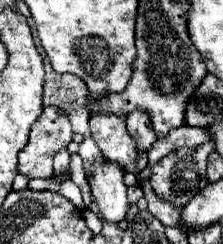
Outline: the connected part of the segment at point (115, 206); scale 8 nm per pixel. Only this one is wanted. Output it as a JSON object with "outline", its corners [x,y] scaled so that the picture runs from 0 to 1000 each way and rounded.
{"outline":[[[444,664],[417,672],[399,705],[399,770],[426,803],[435,844],[453,852],[471,910],[543,910],[561,902],[578,820],[570,762],[552,754],[552,680],[525,664]]]}

